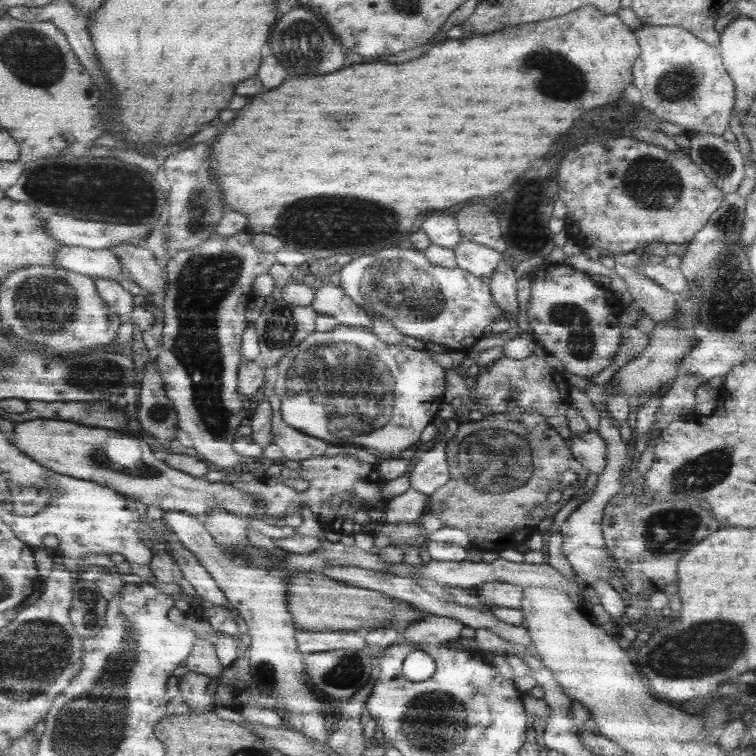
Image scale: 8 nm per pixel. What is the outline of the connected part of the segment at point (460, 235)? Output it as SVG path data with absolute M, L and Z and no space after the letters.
M436 214L436 216L430 216L423 224L421 230L426 232L434 243L444 248L454 249L466 240L458 219L454 216Z

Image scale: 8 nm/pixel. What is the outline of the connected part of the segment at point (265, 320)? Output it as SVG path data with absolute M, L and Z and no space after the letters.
M268 299L262 309L262 314L256 320L255 326L260 333L262 352L257 361L264 367L278 367L282 359L300 344L317 332L317 320L320 313L313 306L300 306L288 302L286 299Z

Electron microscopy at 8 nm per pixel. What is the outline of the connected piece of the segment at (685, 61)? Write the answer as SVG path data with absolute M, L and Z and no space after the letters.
M641 22L640 28L635 30L635 36L640 55L632 65L632 84L642 93L642 106L654 112L662 121L675 124L688 133L722 136L729 130L736 94L734 82L726 73L719 50L680 26L654 26Z

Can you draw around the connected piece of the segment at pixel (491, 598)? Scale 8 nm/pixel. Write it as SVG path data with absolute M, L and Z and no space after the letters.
M487 583L474 590L476 596L486 608L520 609L522 588L498 583Z

